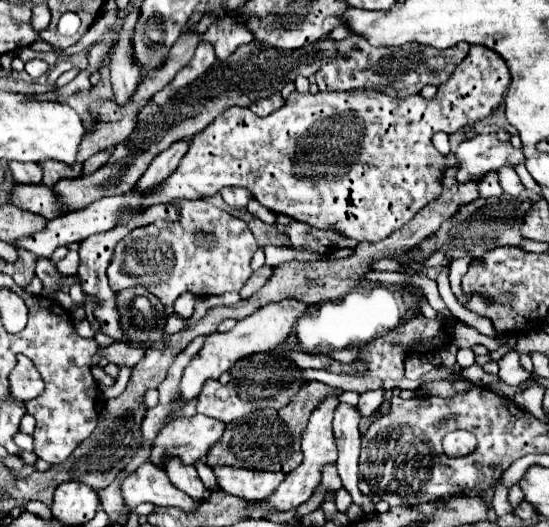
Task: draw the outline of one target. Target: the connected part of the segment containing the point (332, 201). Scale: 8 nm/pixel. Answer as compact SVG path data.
M470 46L468 56L456 66L456 70L452 72L452 76L450 76L444 84L438 86L436 98L430 98L430 100L428 100L428 98L422 98L422 96L410 96L410 98L400 100L400 98L390 98L390 96L386 96L386 94L382 94L382 92L376 92L376 90L364 90L364 88L360 88L360 90L348 90L348 92L318 92L316 96L314 96L314 94L298 94L298 92L292 92L292 94L286 98L284 106L278 108L276 112L272 112L270 116L266 116L266 118L258 118L256 114L252 114L250 108L230 108L228 112L224 112L224 116L218 116L216 122L212 122L208 128L204 128L204 132L200 132L200 134L194 136L194 140L190 142L190 150L188 150L186 156L182 158L178 170L176 170L160 188L156 188L156 190L150 192L148 196L138 196L138 194L134 194L134 192L128 192L128 194L124 194L124 196L100 198L100 200L92 202L90 206L86 206L86 208L82 208L82 210L74 210L74 212L68 212L68 214L64 214L64 216L60 216L60 218L56 218L56 220L48 220L44 232L40 232L38 236L28 236L28 240L20 240L20 246L26 248L26 250L30 250L30 252L34 252L36 256L46 256L46 258L48 258L58 246L68 246L68 244L72 244L72 242L82 242L82 240L86 240L86 238L92 236L92 234L100 234L100 232L112 230L112 228L116 226L116 216L118 216L118 212L120 212L124 206L140 208L140 210L142 210L142 208L146 208L146 206L166 204L166 202L172 200L172 198L194 200L194 198L200 198L200 196L212 196L212 194L216 194L216 192L218 192L220 188L224 188L224 186L242 186L242 188L248 188L248 190L252 192L252 196L254 196L262 206L266 206L268 210L272 210L272 212L276 212L276 214L286 214L286 216L290 216L292 220L304 222L304 224L308 224L308 226L312 226L312 228L318 228L318 230L332 230L332 232L338 232L338 234L342 234L342 236L346 236L346 238L354 238L354 240L358 240L358 242L378 242L378 240L384 240L386 236L390 236L392 232L396 232L398 228L402 228L406 222L410 222L422 206L426 206L428 202L436 200L436 196L440 196L440 192L442 192L442 180L444 180L444 172L446 172L446 156L442 156L442 154L432 146L432 136L434 136L436 132L454 134L454 132L458 132L458 130L462 130L462 128L466 128L466 126L470 126L470 124L474 124L474 122L478 122L478 120L484 120L486 116L494 114L496 108L502 104L502 98L504 98L504 94L506 94L506 90L508 90L510 78L512 78L512 76L510 76L508 64L506 64L506 60L504 60L500 54L492 52L492 50L486 48L486 46Z

